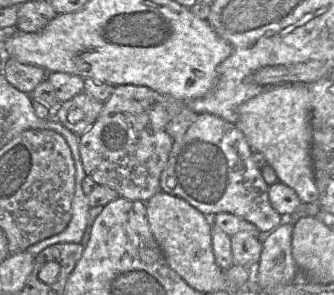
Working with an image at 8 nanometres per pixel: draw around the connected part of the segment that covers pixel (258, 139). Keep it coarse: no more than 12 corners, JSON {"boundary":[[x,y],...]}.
{"boundary":[[306,84],[242,103],[236,127],[301,204],[317,203]]}

